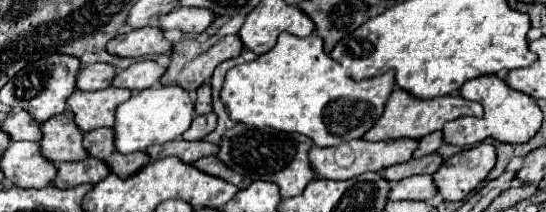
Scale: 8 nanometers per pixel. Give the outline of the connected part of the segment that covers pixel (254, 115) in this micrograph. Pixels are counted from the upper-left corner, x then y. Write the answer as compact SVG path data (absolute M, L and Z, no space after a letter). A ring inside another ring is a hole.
M284 31L274 49L228 71L220 97L232 121L304 133L314 145L332 147L358 139L372 129L384 113L384 105L394 85L392 71L354 81L348 69L324 51L324 41L316 33L296 37Z

